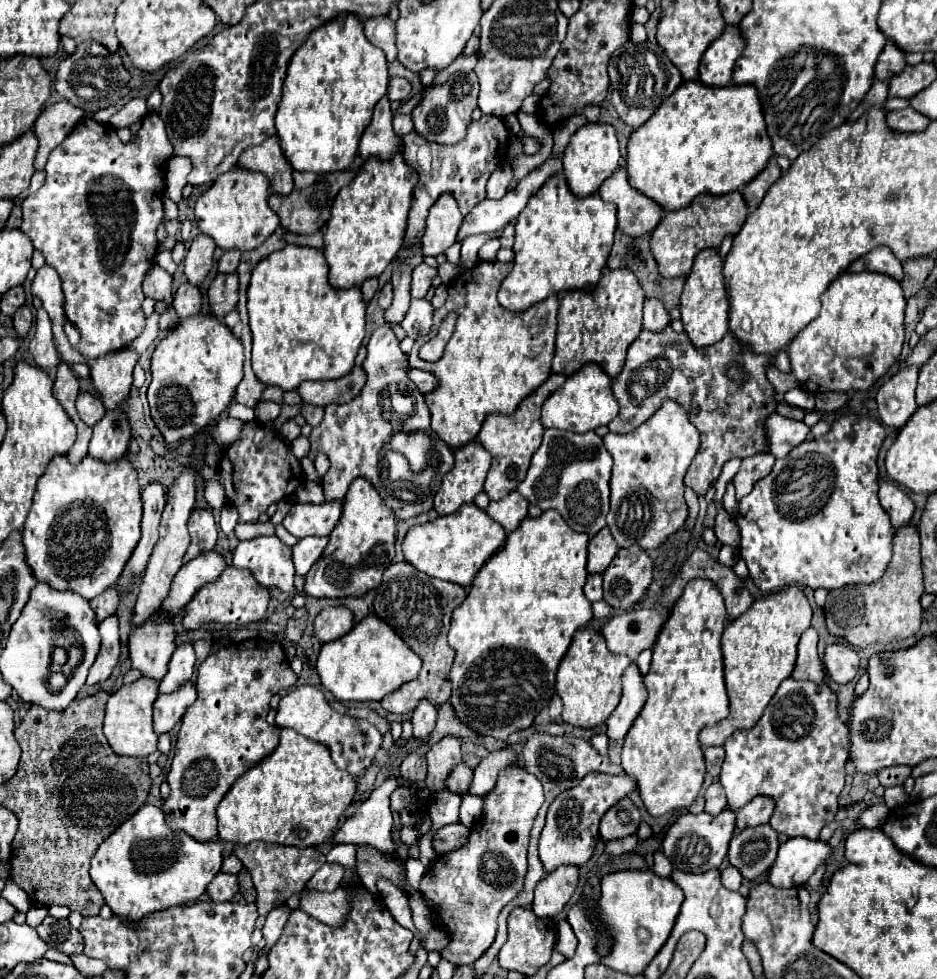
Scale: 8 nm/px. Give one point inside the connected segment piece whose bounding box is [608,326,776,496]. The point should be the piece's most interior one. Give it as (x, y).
(665, 365)

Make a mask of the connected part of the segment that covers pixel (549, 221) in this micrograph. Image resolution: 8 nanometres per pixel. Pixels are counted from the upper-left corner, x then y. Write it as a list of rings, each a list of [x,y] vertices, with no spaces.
[[[562,174],[552,176],[538,192],[530,198],[526,208],[520,212],[516,220],[516,238],[514,238],[514,268],[504,278],[498,290],[498,302],[502,308],[512,312],[528,310],[532,304],[546,300],[552,294],[560,294],[566,290],[592,290],[596,288],[602,270],[606,266],[612,242],[616,232],[616,208],[592,194],[588,198],[576,198],[568,190],[566,178]]]

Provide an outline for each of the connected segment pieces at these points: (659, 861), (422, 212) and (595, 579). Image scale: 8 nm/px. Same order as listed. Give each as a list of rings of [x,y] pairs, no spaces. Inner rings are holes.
[[[656,852],[654,854],[654,866],[652,866],[652,872],[656,872],[660,878],[668,878],[672,874],[674,866],[670,864],[670,860],[662,854],[662,852]]]
[[[482,116],[478,122],[472,122],[472,128],[468,128],[468,136],[462,140],[462,144],[454,146],[442,146],[442,144],[428,144],[422,136],[416,136],[416,132],[406,134],[404,138],[404,160],[408,166],[412,166],[418,172],[418,184],[416,192],[412,192],[412,208],[408,216],[408,226],[406,226],[406,236],[404,244],[408,246],[418,246],[422,244],[424,236],[424,226],[428,218],[428,208],[438,200],[442,194],[454,194],[458,208],[464,216],[486,198],[486,182],[490,174],[496,170],[496,166],[502,162],[502,158],[508,152],[510,144],[510,134],[498,116]],[[428,144],[430,148],[430,164],[422,166],[418,162],[418,148]]]
[[[590,574],[584,586],[584,594],[590,602],[602,600],[602,576],[600,574]]]

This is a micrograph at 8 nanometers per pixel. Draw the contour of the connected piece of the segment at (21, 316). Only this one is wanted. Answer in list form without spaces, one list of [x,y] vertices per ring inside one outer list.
[[[28,306],[20,308],[20,312],[16,312],[14,316],[14,330],[20,338],[24,338],[28,332],[30,332],[30,326],[32,326],[32,314],[28,310]]]

